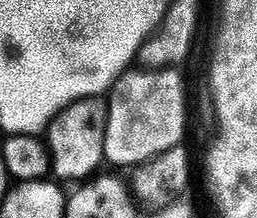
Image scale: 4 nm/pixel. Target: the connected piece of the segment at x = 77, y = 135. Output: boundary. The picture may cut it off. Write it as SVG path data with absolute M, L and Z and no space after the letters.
M86 96L80 100L74 100L73 103L66 104L51 119L51 123L45 129L45 143L47 152L51 156L51 172L60 181L82 182L98 169L95 168L98 164L104 163L106 121L107 101L97 96Z

